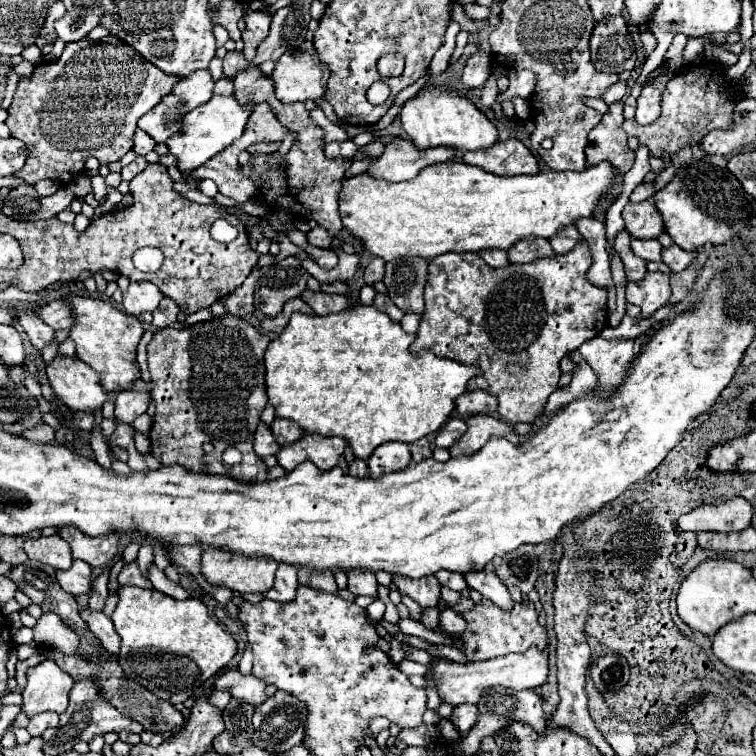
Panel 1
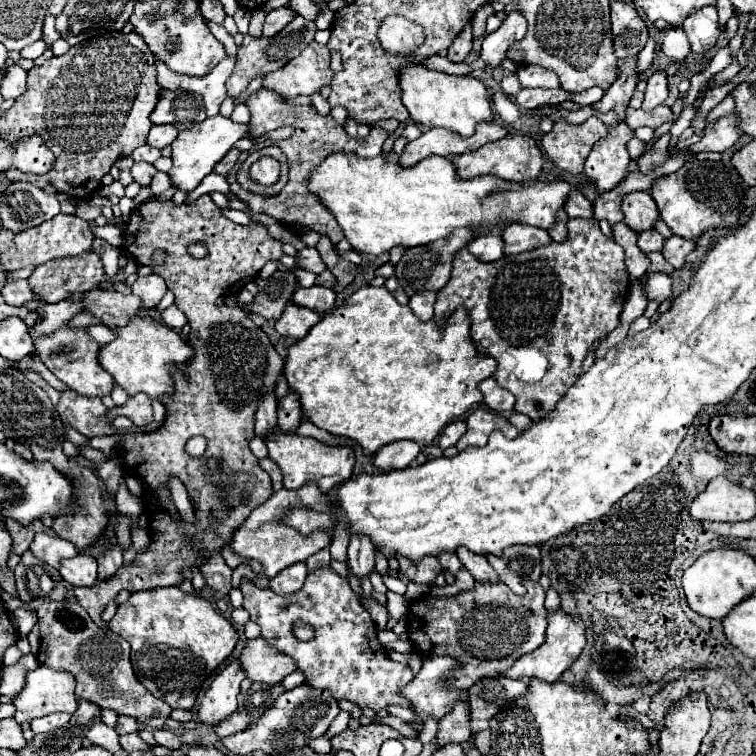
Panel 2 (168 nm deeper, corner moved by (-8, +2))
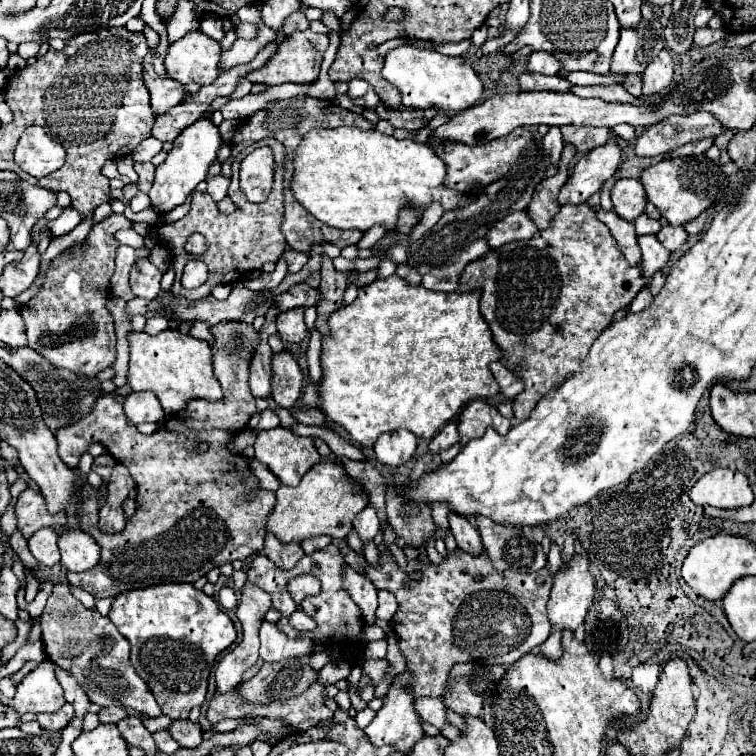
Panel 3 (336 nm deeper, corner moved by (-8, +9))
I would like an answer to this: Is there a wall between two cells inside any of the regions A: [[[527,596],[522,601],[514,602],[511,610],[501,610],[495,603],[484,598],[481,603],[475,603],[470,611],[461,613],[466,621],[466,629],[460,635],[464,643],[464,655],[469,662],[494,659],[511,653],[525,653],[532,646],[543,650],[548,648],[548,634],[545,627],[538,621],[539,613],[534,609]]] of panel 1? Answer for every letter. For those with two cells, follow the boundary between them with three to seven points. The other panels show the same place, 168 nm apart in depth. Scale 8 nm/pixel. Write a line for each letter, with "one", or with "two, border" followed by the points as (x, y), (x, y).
A: one

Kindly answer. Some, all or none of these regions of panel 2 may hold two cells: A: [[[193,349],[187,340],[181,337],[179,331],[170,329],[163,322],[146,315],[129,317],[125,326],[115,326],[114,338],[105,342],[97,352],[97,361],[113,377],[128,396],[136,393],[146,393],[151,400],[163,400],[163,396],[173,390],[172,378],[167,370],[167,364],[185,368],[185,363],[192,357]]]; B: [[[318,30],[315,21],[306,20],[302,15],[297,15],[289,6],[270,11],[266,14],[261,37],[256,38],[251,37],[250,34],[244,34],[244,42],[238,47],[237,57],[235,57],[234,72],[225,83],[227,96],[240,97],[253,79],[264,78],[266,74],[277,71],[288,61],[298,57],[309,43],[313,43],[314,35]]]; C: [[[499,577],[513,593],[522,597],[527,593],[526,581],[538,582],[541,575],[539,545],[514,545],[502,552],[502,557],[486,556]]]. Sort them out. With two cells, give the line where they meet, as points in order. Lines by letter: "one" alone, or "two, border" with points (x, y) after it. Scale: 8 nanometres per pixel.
A: one
B: two, border (296, 13), (278, 32), (270, 36), (261, 37)
C: one

